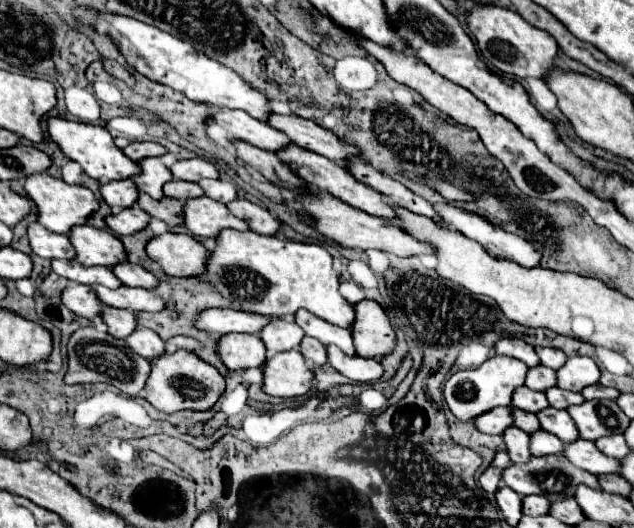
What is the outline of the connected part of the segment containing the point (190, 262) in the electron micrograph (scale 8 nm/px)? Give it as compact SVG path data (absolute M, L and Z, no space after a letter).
M173 232L155 236L147 244L147 254L165 270L165 274L177 278L201 276L207 258L211 258L211 252L199 240Z

